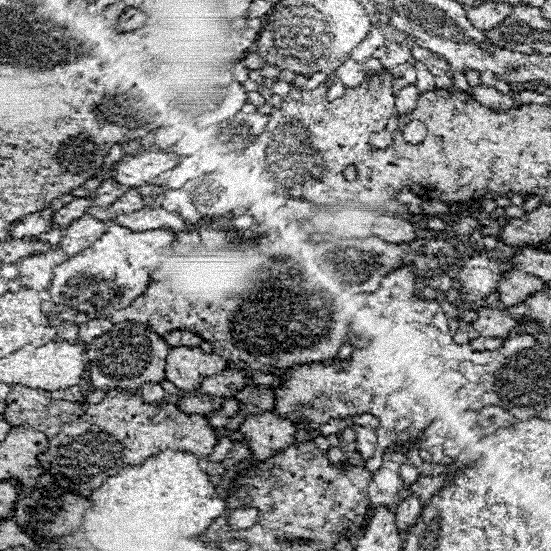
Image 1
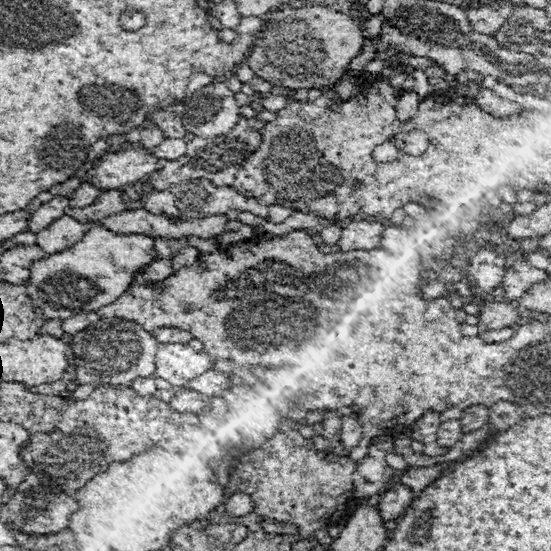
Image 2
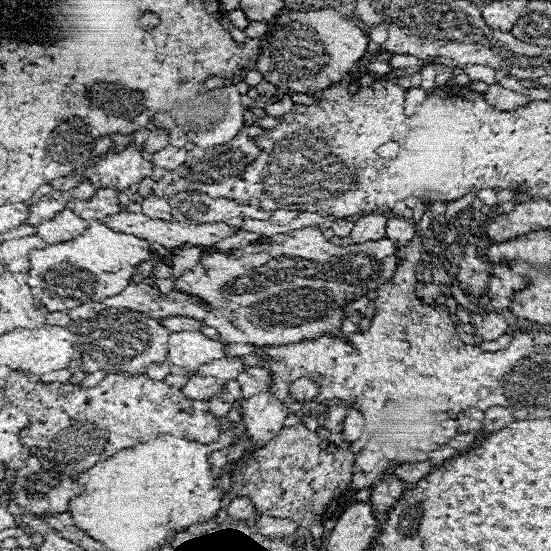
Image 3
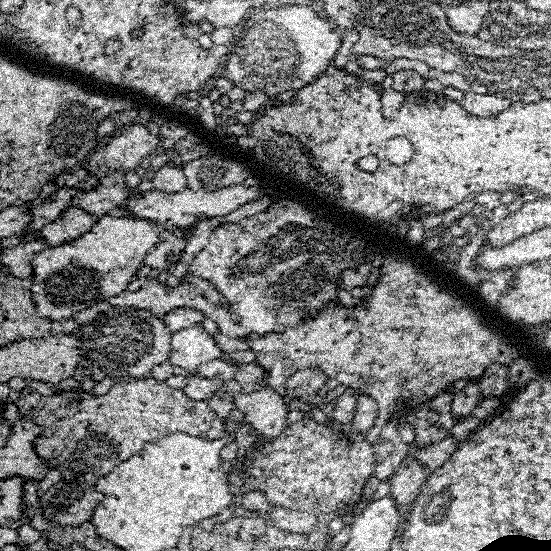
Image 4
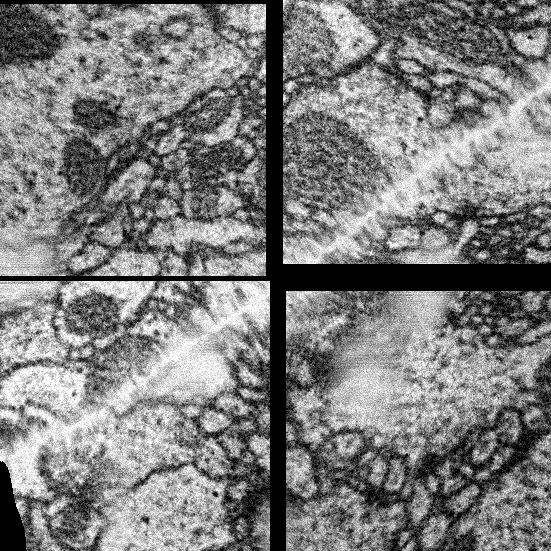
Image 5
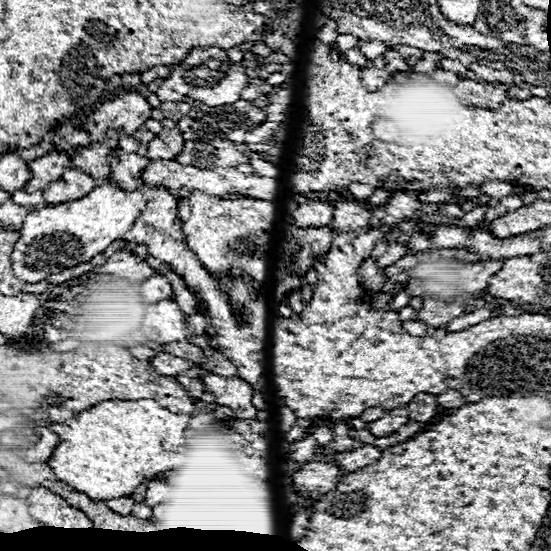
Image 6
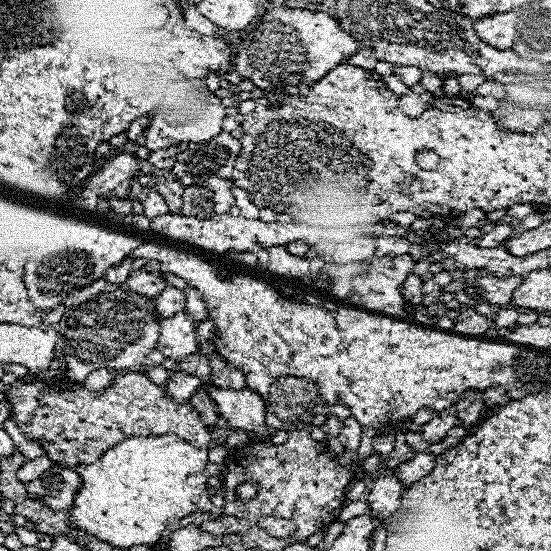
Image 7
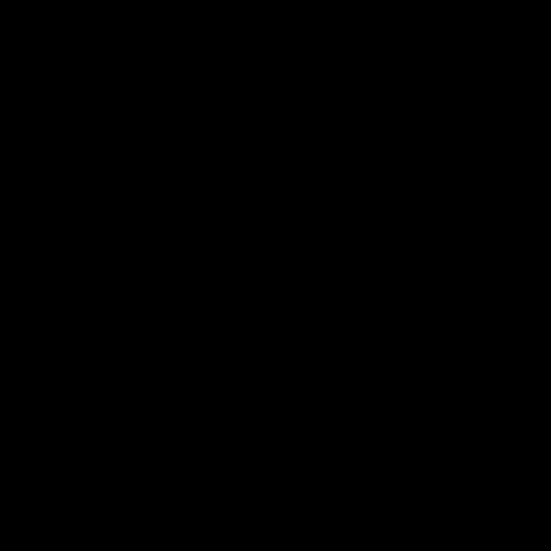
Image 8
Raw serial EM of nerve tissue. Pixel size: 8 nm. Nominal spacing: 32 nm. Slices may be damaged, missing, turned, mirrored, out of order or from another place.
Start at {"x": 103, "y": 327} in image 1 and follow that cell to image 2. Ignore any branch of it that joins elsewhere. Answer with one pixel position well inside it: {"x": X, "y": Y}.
{"x": 72, "y": 327}

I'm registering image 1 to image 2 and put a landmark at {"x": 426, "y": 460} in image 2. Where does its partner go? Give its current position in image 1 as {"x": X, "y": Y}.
{"x": 433, "y": 470}

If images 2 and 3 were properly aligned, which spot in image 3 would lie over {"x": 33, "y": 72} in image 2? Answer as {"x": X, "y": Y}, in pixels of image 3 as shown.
{"x": 45, "y": 67}

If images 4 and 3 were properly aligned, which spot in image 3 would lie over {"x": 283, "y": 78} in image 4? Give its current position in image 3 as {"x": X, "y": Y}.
{"x": 308, "y": 75}

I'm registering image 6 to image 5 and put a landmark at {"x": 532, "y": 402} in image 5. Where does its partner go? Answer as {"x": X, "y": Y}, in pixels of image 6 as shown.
{"x": 452, "y": 386}

